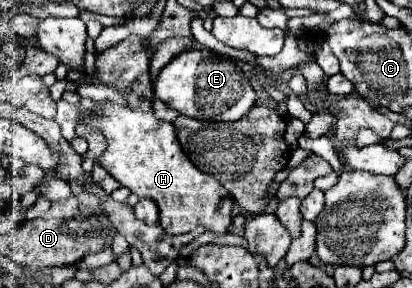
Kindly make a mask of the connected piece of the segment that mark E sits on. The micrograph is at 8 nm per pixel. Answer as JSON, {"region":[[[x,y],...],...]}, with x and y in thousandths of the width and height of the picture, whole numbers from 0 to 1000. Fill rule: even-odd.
{"region":[[[444,174],[439,188],[430,188],[410,222],[400,222],[381,264],[381,278],[371,285],[371,313],[376,333],[400,354],[410,375],[430,382],[444,403],[459,410],[483,410],[483,417],[580,417],[590,410],[614,368],[619,368],[619,313],[604,285],[604,271],[590,257],[590,243],[556,201],[541,194],[522,194],[507,174]]]}

